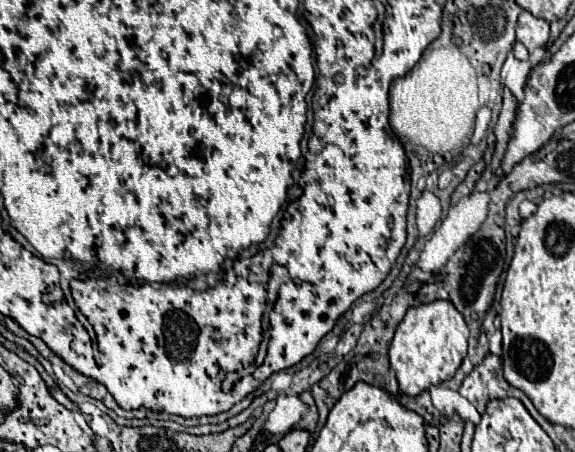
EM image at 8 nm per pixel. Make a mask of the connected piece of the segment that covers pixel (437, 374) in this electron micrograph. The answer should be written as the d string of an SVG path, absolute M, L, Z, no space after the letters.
M432 301L406 311L390 343L390 367L406 395L420 395L432 385L454 377L466 357L468 325L450 301Z

